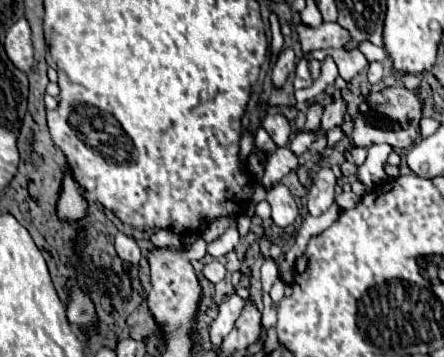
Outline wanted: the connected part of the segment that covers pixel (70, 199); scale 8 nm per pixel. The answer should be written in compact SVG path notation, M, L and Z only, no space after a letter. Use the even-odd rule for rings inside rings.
M65 176L63 192L59 198L59 218L81 220L85 214L85 208L87 208L87 204L81 198L81 186L71 176Z

